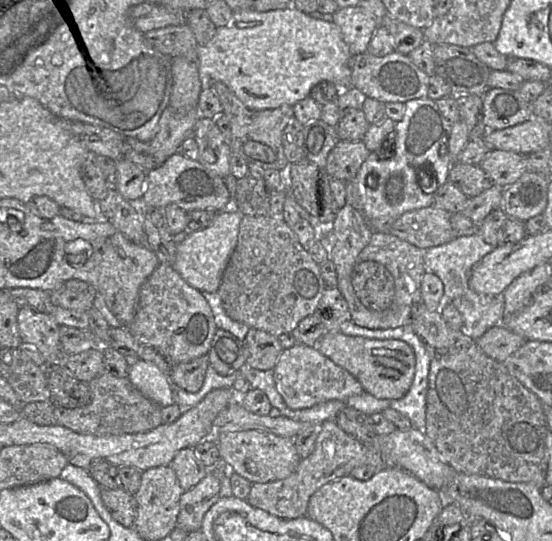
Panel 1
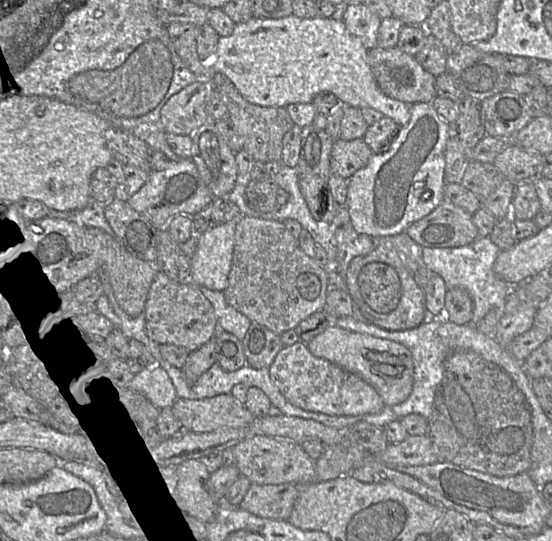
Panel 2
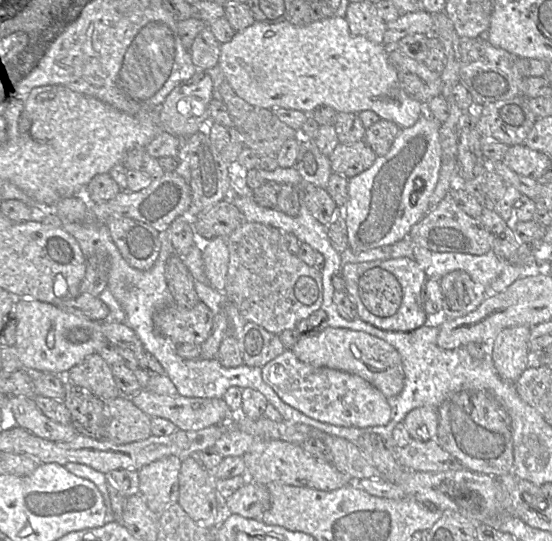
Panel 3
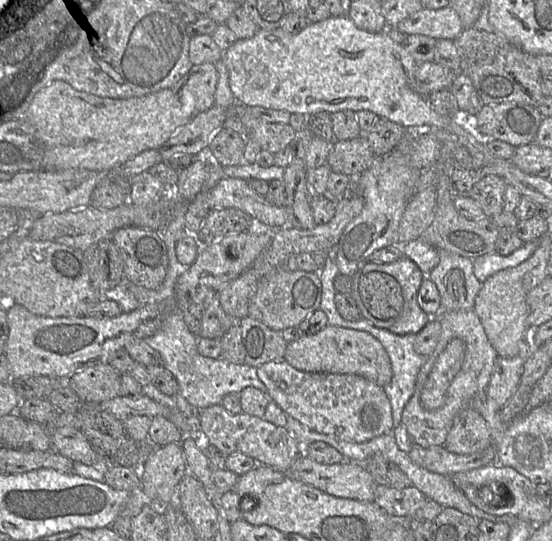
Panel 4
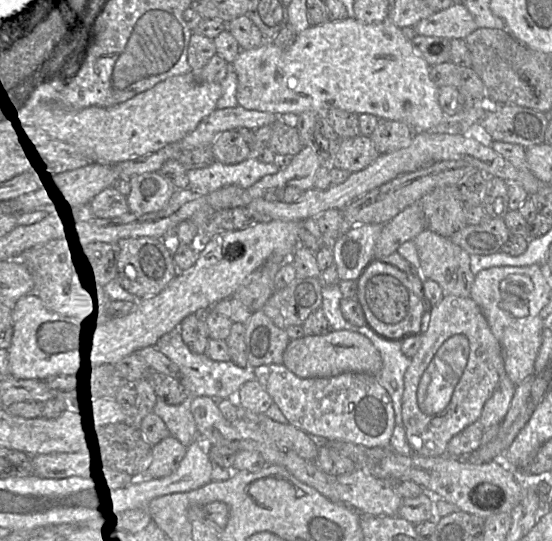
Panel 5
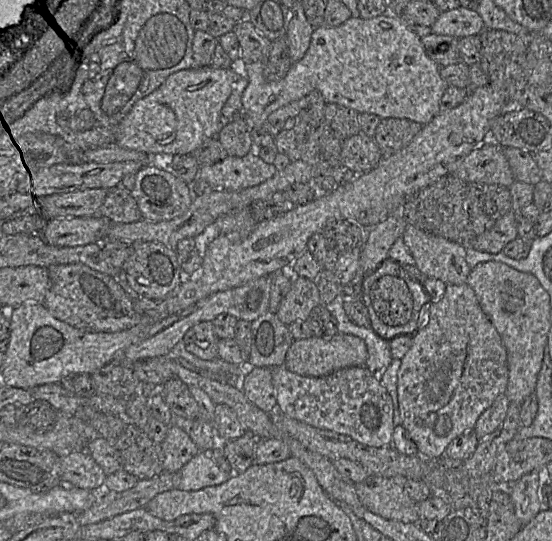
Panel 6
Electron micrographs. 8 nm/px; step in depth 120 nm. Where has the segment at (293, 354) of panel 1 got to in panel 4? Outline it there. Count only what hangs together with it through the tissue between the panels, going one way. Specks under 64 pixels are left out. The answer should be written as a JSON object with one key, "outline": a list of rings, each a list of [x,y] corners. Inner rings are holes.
{"outline":[[[284,359],[257,367],[267,396],[284,413],[316,432],[363,443],[394,429],[392,408],[384,387],[356,374],[300,371]]]}

